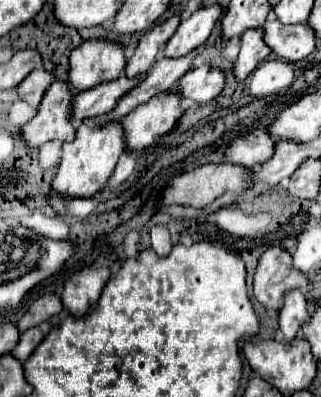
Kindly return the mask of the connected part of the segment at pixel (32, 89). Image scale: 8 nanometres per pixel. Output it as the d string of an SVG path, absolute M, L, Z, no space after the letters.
M35 68L21 84L19 84L19 96L29 102L31 106L39 106L47 86L55 80L55 76L51 72L47 72L45 68Z

